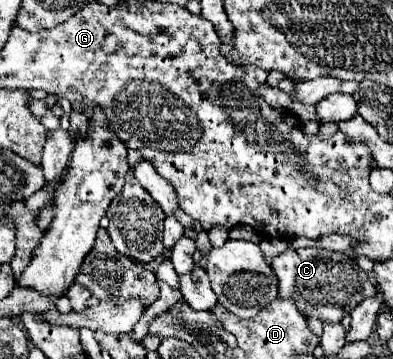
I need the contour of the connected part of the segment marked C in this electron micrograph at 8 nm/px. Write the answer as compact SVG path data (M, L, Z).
M290 248L272 262L274 274L280 282L280 298L292 298L304 316L320 318L322 322L340 322L356 304L376 294L370 276L360 270L356 260L342 252L328 252L322 248Z

